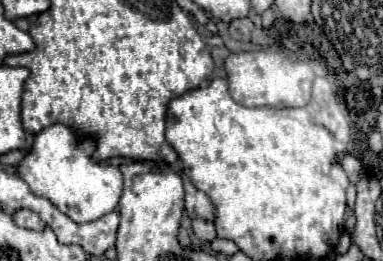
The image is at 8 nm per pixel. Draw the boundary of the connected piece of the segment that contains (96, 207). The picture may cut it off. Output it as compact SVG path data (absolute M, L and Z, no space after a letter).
M52 124L32 136L32 144L16 166L16 172L36 196L48 198L74 222L92 222L116 210L122 194L122 172L118 166L94 160L94 150L94 136L84 138L66 124Z

